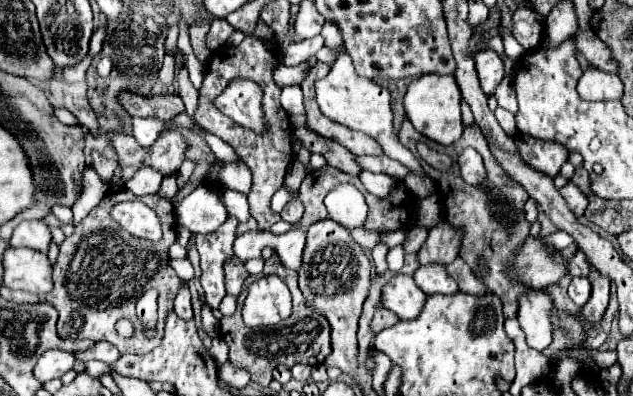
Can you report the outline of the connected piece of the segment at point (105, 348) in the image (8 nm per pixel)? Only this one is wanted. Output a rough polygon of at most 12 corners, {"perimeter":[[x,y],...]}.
{"perimeter":[[96,343],[78,359],[100,359],[116,363],[122,355],[112,343]]}

